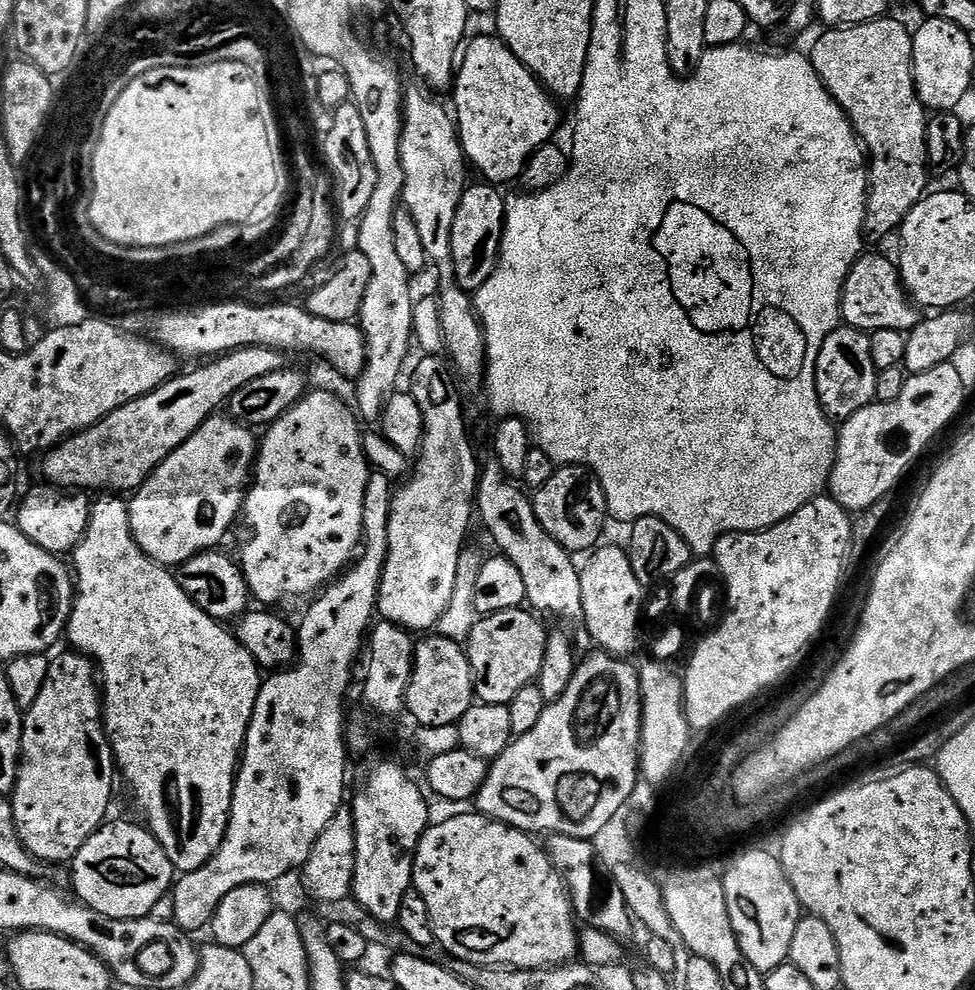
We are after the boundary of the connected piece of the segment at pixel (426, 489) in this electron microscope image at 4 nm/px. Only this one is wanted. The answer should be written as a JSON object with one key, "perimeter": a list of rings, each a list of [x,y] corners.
{"perimeter":[[[428,356],[425,360],[418,361],[412,372],[410,391],[414,402],[418,402],[418,410],[422,410],[424,437],[410,475],[406,482],[397,487],[401,488],[397,490],[392,505],[387,509],[390,526],[386,534],[390,538],[390,546],[380,579],[380,593],[376,599],[380,620],[388,620],[413,634],[431,633],[442,614],[446,614],[450,598],[454,598],[458,558],[466,546],[467,540],[464,539],[468,536],[468,527],[471,526],[472,520],[474,524],[476,485],[480,482],[482,471],[482,464],[476,461],[476,452],[472,449],[471,438],[468,437],[468,424],[464,421],[464,408],[460,405],[461,389],[454,379],[453,369],[441,360],[436,356]]]}

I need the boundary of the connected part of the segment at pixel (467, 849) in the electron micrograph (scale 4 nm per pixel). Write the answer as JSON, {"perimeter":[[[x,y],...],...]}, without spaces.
{"perimeter":[[[479,811],[464,812],[461,816],[452,816],[441,824],[433,823],[422,834],[418,842],[418,850],[414,858],[414,870],[412,871],[412,888],[418,894],[422,894],[426,907],[430,910],[430,922],[434,926],[436,944],[444,947],[447,954],[454,960],[465,960],[468,964],[479,964],[481,968],[500,968],[511,970],[514,968],[559,968],[577,959],[580,950],[580,932],[578,917],[572,909],[572,894],[568,891],[560,872],[552,865],[547,851],[535,844],[529,833],[512,828],[509,824],[503,824],[497,820],[491,820],[488,816],[480,815]]]}

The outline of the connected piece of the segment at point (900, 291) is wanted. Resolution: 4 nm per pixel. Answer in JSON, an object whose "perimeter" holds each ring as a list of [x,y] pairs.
{"perimeter":[[[871,250],[856,259],[846,278],[840,299],[840,315],[847,327],[869,334],[878,330],[898,330],[907,334],[922,319],[921,313],[900,283],[899,267]]]}

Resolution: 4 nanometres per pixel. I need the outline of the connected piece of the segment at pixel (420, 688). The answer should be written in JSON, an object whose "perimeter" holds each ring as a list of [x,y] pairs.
{"perimeter":[[[428,634],[416,640],[410,686],[406,690],[404,707],[421,728],[459,725],[460,719],[476,700],[476,683],[470,670],[465,645],[439,634]]]}

